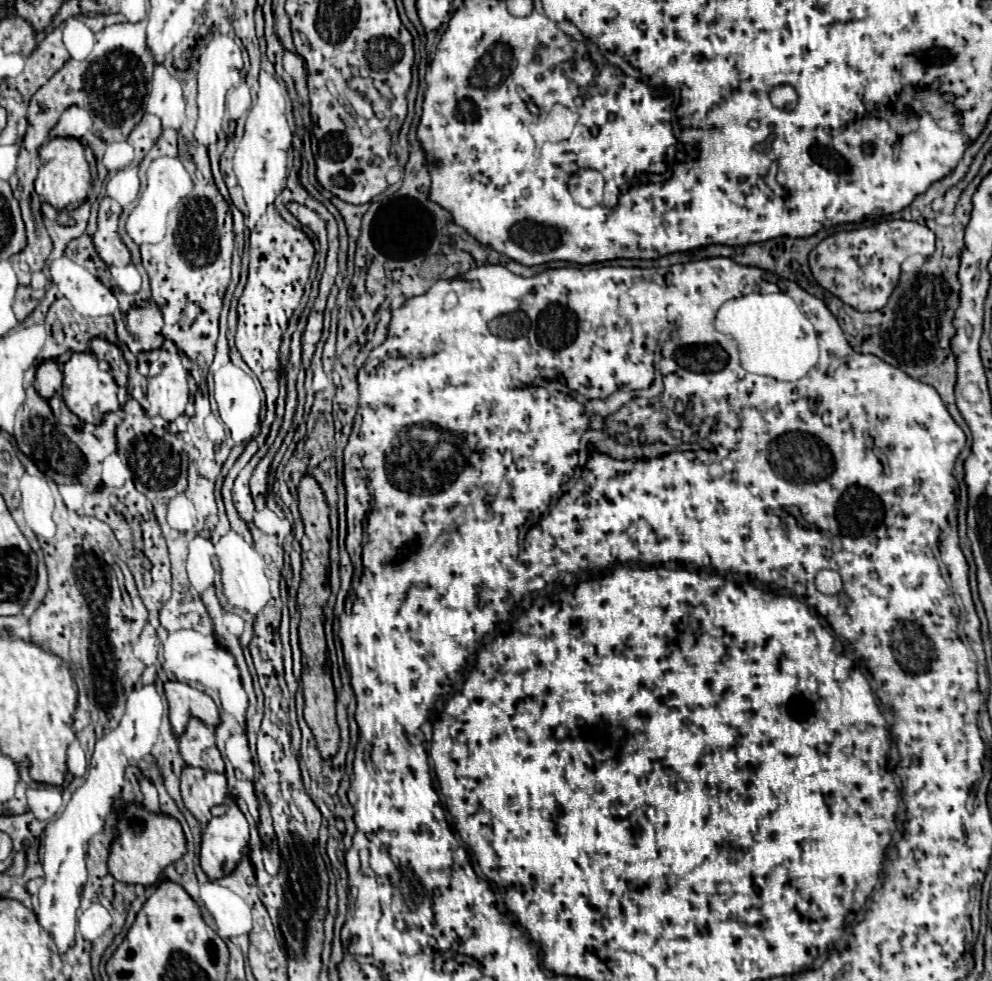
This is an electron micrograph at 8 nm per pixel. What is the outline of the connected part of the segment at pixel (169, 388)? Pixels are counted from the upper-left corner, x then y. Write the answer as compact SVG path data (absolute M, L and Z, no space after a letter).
M158 351L158 357L150 363L148 375L148 415L160 415L166 421L174 421L184 413L190 398L188 371L182 365L180 355Z

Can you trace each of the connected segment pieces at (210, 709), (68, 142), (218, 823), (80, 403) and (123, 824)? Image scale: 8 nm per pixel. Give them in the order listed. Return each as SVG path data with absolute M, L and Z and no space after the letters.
M166 681L164 693L170 705L170 727L176 737L186 731L190 717L198 717L208 727L220 725L218 707L206 693L180 681Z
M72 137L50 139L40 149L40 173L36 179L36 193L42 197L42 201L62 211L62 209L82 203L88 195L88 189L90 189L90 169L84 159L82 143Z
M216 805L212 807L212 819L206 827L206 831L202 833L202 851L200 851L200 865L202 871L208 875L210 881L220 879L230 875L236 865L240 863L244 849L248 847L250 841L250 833L248 833L248 821L242 815L242 811L238 809L238 805Z
M72 353L72 357L64 363L64 385L62 385L62 399L66 407L80 419L92 425L100 425L104 415L110 411L118 411L120 403L116 397L116 381L108 371L98 367L98 361L92 353Z
M128 805L122 809L118 815L118 829L120 835L112 843L108 857L108 869L116 881L150 887L160 879L168 865L176 863L186 853L186 837L180 823L168 815L150 813L142 805Z

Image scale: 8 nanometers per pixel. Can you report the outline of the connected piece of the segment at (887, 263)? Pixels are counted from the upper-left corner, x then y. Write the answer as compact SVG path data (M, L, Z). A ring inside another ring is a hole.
M890 219L890 221L870 225L870 227L854 229L854 231L838 231L838 233L826 237L824 241L818 243L816 249L812 249L810 269L812 269L814 279L824 289L828 289L836 297L840 297L844 303L852 305L858 311L878 311L886 305L888 297L894 291L894 285L900 277L902 261L910 255L916 255L916 253L920 253L924 257L930 257L934 253L934 249L936 249L936 237L928 227L924 227L916 221L894 221L894 219Z

